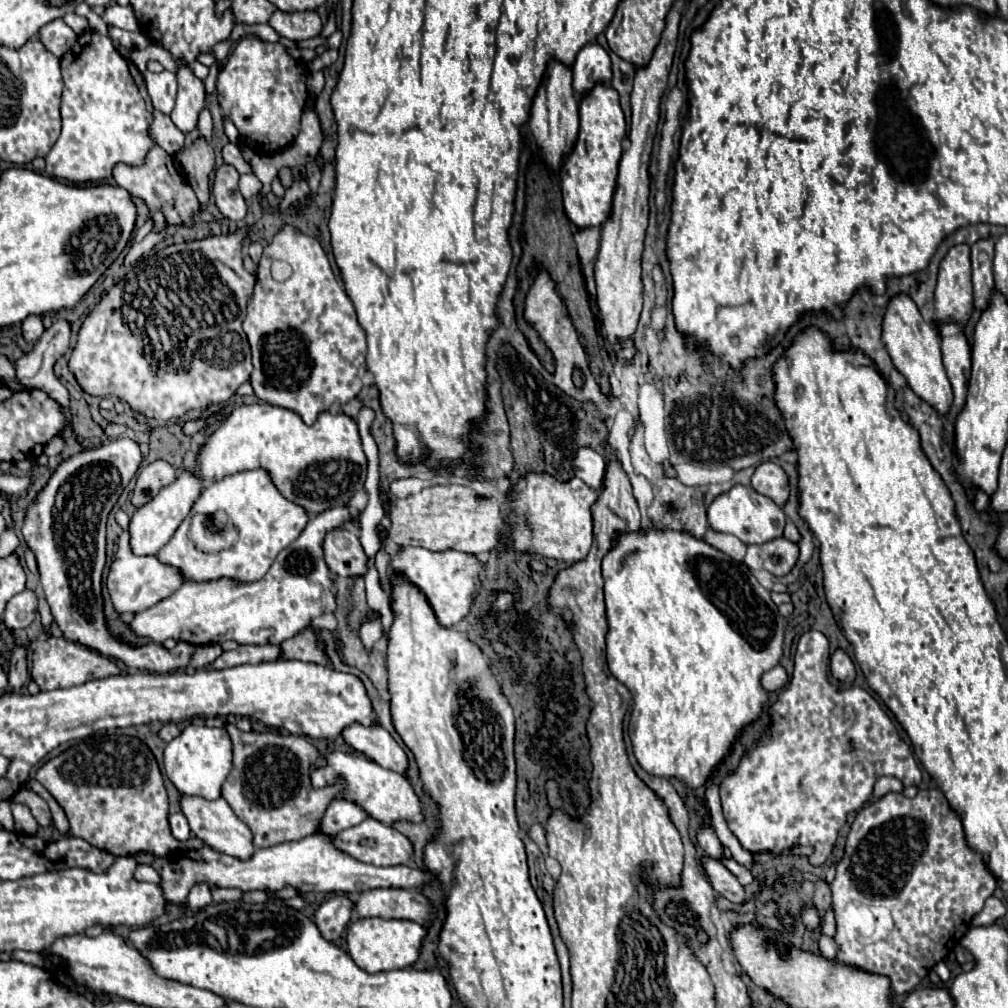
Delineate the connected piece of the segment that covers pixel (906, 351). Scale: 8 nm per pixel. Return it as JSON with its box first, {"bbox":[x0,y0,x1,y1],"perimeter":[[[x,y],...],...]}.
{"bbox":[882,293,952,415],"perimeter":[[[906,293],[894,295],[886,305],[886,313],[882,321],[882,341],[896,369],[906,377],[912,391],[920,395],[926,403],[930,403],[940,415],[944,415],[952,403],[952,387],[942,365],[940,339],[934,327],[920,315],[916,303]]]}

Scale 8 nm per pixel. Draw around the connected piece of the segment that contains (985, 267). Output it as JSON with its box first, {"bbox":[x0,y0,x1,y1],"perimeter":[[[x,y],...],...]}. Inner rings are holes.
{"bbox":[972,237,996,309],"perimeter":[[[986,237],[972,245],[972,285],[974,285],[974,307],[986,309],[994,291],[992,259],[994,259],[996,237]]]}

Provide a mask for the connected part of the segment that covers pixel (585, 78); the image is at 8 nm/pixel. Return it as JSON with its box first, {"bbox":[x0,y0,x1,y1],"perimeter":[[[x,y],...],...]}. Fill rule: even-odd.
{"bbox":[572,43,612,95],"perimeter":[[[598,43],[584,45],[572,65],[574,73],[574,89],[578,95],[592,89],[596,83],[608,83],[612,79],[610,55]]]}

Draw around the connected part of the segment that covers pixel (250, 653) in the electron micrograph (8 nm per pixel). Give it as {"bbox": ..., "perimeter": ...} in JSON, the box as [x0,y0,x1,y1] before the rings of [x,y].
{"bbox":[208,645,282,669],"perimeter":[[[240,645],[234,651],[224,651],[218,659],[214,659],[208,667],[210,669],[226,669],[244,663],[262,663],[262,661],[276,661],[282,657],[280,645]]]}

